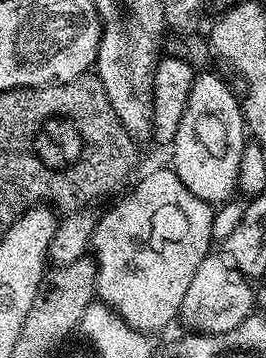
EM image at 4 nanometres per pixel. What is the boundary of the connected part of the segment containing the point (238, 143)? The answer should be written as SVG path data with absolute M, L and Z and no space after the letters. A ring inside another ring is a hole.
M198 73L191 84L183 120L179 120L179 132L175 132L171 143L171 169L199 200L210 204L226 203L238 189L237 177L246 145L247 123L238 95L233 95L219 75Z

